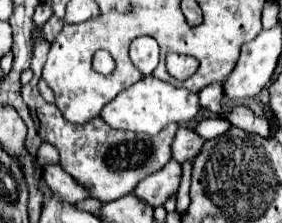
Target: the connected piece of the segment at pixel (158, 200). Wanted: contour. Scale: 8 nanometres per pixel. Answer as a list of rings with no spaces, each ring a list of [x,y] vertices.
[[[173,159],[161,169],[149,175],[149,179],[143,179],[137,185],[137,191],[133,191],[133,197],[149,203],[151,207],[163,205],[169,195],[177,193],[181,181],[181,163],[175,163]]]

